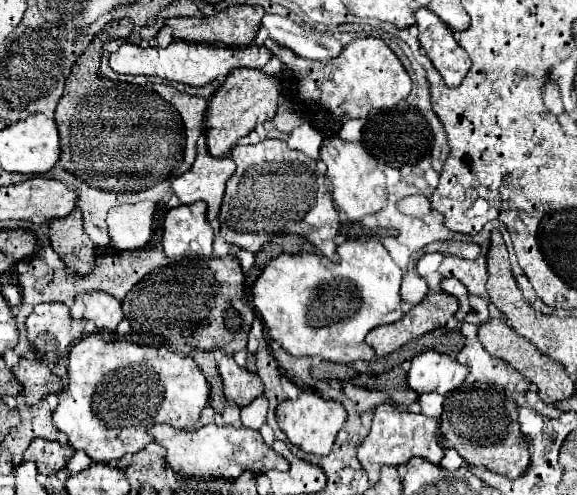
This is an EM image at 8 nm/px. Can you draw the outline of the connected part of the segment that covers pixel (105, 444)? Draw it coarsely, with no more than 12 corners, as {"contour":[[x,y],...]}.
{"contour":[[91,334],[55,426],[93,462],[197,428],[191,356]]}

